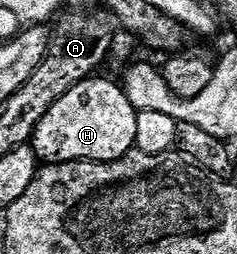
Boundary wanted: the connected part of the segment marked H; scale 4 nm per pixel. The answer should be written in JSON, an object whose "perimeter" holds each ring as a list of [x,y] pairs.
{"perimeter":[[[92,76],[69,88],[35,126],[29,145],[38,161],[53,162],[112,162],[135,149],[139,111],[129,104],[129,96],[118,81]]]}

